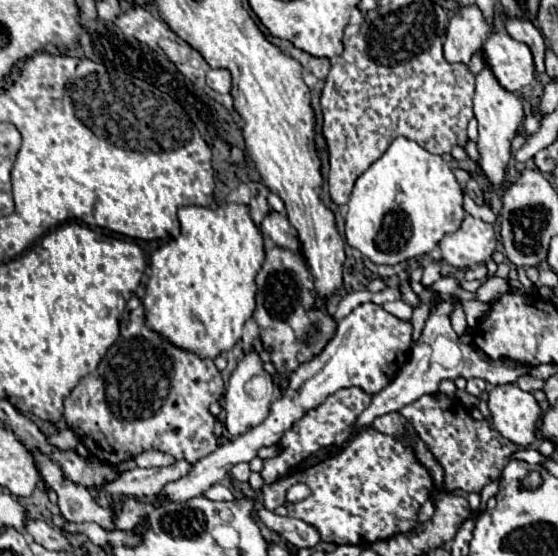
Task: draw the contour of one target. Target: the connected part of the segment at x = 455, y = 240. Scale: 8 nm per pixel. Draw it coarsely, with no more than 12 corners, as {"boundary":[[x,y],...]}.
{"boundary":[[467,214],[439,248],[447,264],[487,262],[497,240],[493,226]]}

